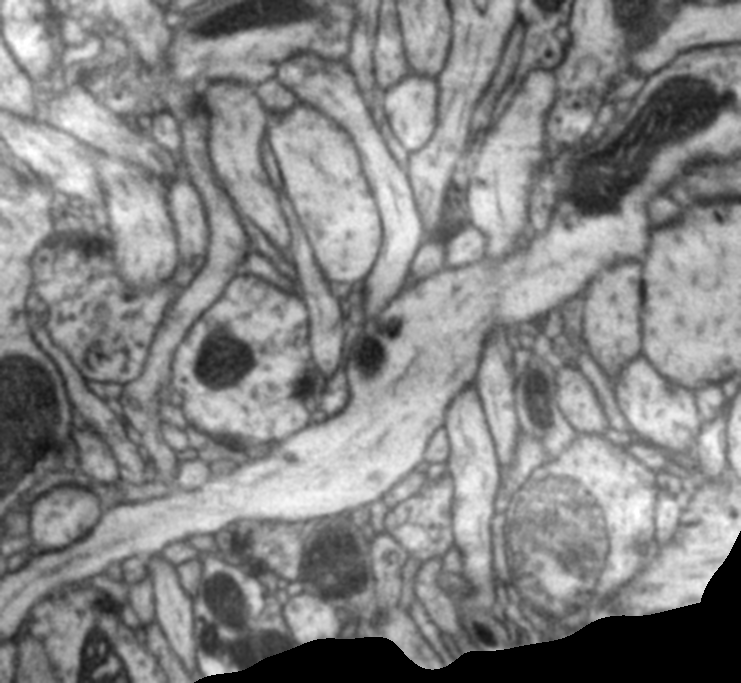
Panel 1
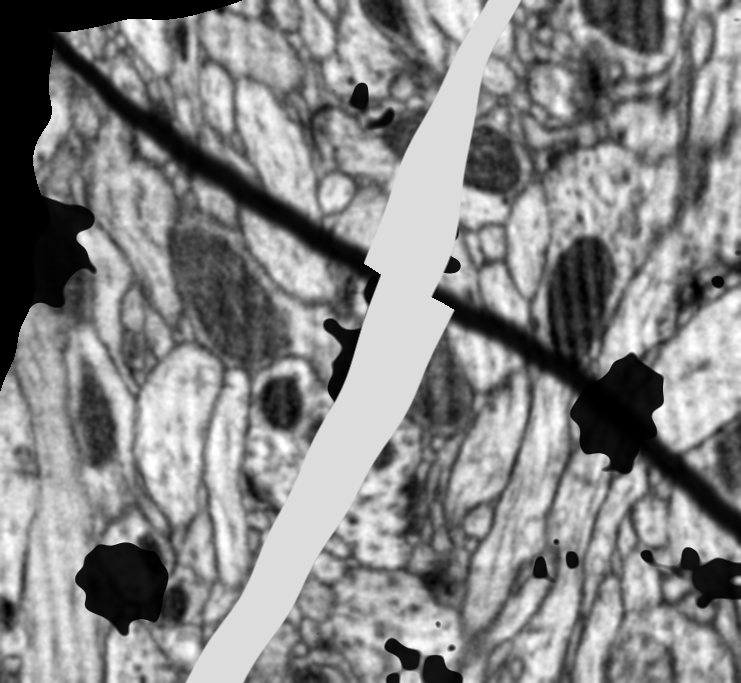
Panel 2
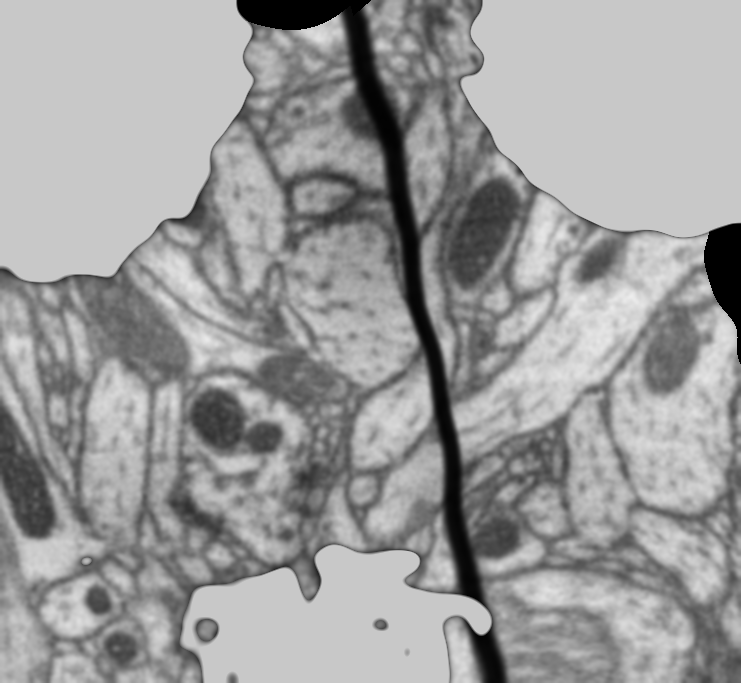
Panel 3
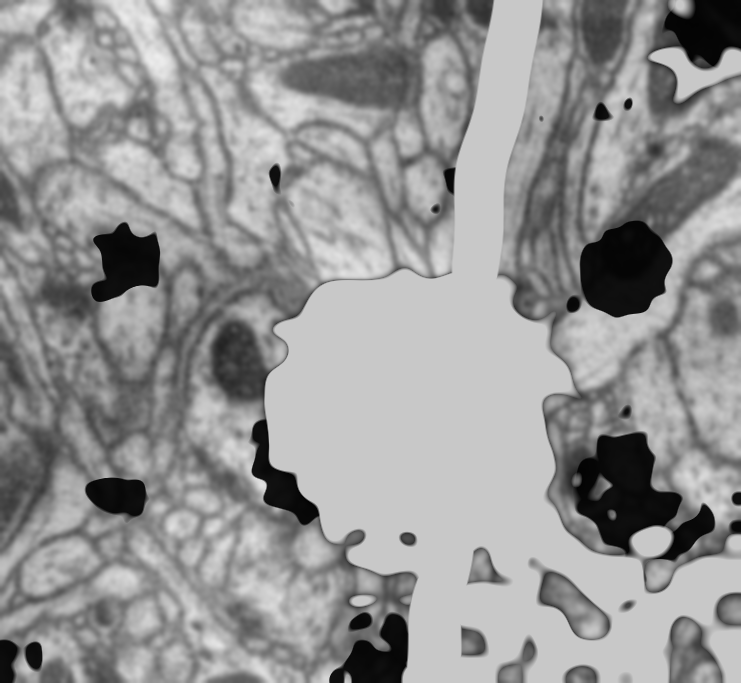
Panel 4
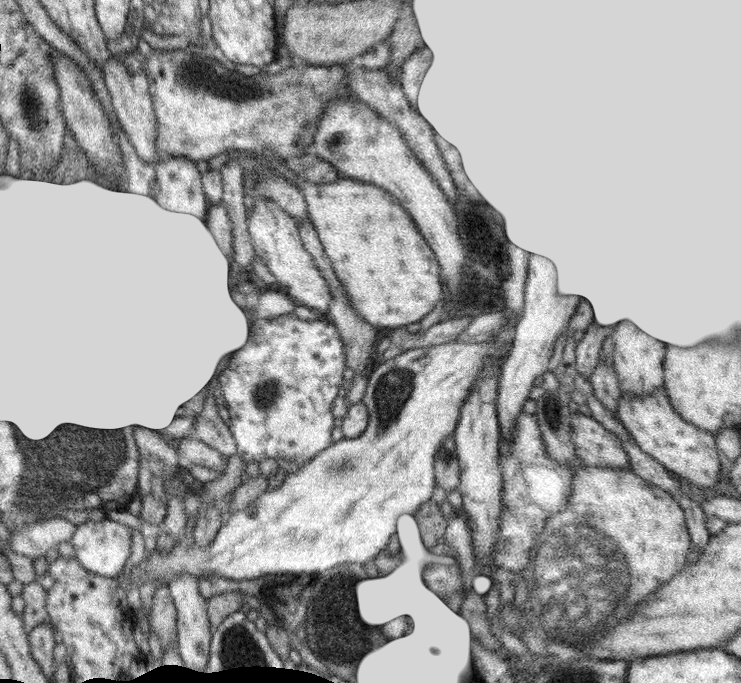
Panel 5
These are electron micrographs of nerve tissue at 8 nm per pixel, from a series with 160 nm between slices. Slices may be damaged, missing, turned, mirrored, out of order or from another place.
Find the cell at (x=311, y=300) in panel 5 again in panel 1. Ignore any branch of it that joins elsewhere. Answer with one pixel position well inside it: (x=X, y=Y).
(x=236, y=112)

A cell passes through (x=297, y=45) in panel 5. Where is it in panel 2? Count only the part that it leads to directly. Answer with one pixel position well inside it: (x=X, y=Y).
(x=244, y=46)

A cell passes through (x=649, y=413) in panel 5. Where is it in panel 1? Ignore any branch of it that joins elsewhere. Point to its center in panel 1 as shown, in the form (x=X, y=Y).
(x=664, y=412)

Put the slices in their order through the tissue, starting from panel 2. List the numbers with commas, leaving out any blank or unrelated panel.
2, 3, 4, 1, 5

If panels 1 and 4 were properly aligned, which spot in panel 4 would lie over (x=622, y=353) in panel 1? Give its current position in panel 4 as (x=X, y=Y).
(x=668, y=409)

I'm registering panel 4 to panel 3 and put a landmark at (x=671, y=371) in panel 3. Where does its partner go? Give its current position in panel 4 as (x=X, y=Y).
(x=728, y=340)

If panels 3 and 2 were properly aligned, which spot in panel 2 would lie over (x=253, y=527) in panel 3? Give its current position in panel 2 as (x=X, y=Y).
(x=353, y=538)

